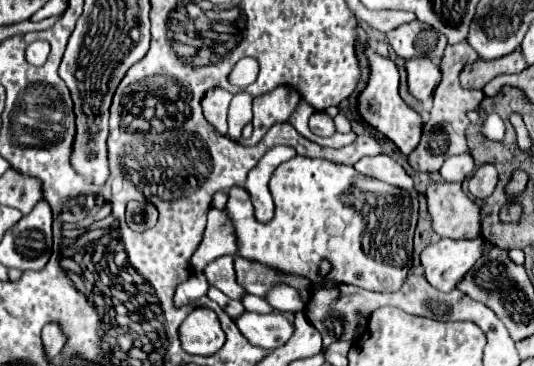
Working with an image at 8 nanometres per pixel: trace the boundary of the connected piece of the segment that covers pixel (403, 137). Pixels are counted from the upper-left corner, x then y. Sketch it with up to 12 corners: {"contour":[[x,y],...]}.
{"contour":[[366,50],[372,74],[360,114],[408,156],[422,118],[398,94],[390,58]]}

